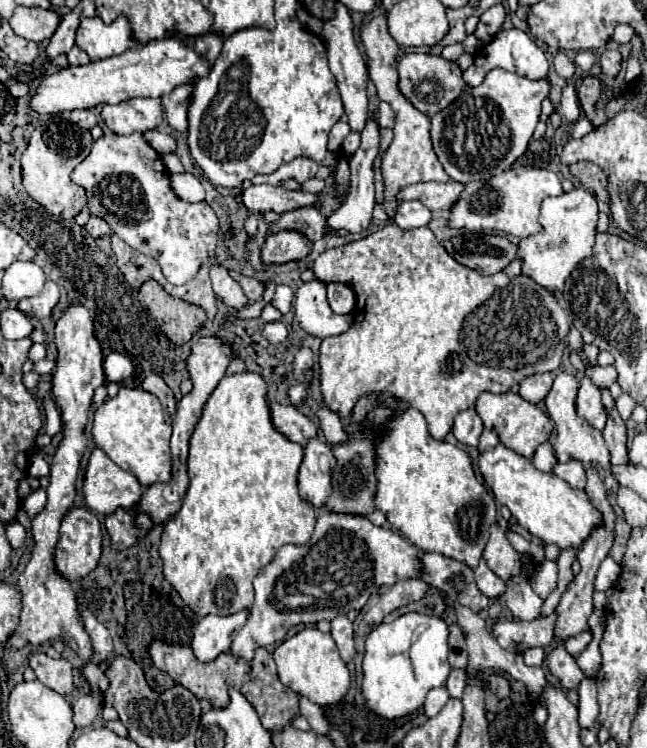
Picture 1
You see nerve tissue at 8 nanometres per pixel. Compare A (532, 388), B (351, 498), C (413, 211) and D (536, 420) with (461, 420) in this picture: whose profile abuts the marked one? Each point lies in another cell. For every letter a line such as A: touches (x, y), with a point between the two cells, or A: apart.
A: apart
B: touches (458, 413)
C: apart
D: touches (479, 417)

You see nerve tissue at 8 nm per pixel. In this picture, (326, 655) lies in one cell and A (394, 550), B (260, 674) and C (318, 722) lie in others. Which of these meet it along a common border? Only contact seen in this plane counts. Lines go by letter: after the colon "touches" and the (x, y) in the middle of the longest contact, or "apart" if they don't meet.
A: touches (284, 638)
B: touches (279, 678)
C: touches (311, 700)

